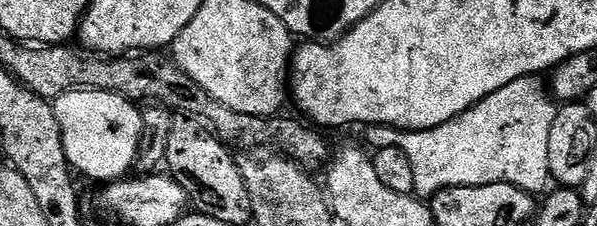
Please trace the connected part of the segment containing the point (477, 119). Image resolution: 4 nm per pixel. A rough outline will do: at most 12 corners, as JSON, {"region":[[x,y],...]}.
{"region":[[538,75],[436,128],[366,129],[415,192],[552,183],[557,111]]}

